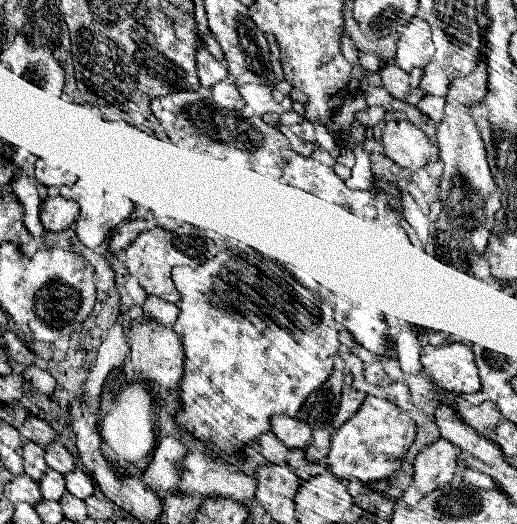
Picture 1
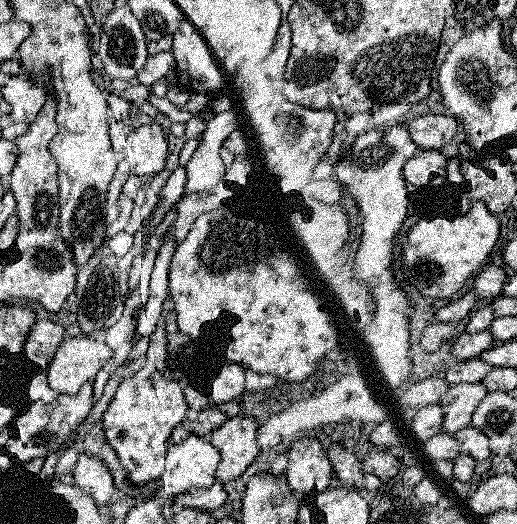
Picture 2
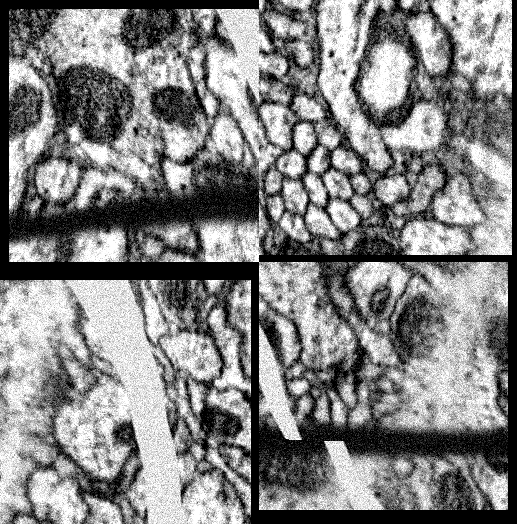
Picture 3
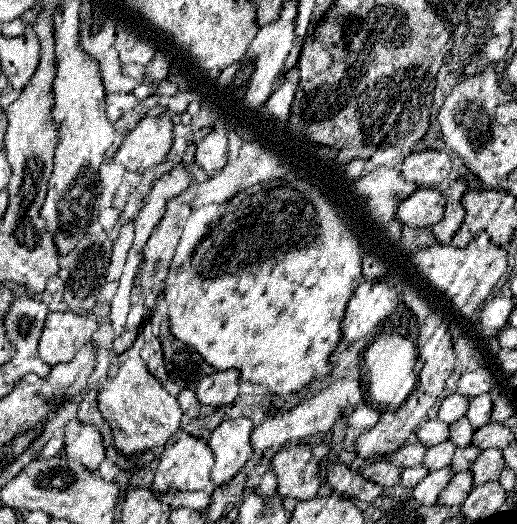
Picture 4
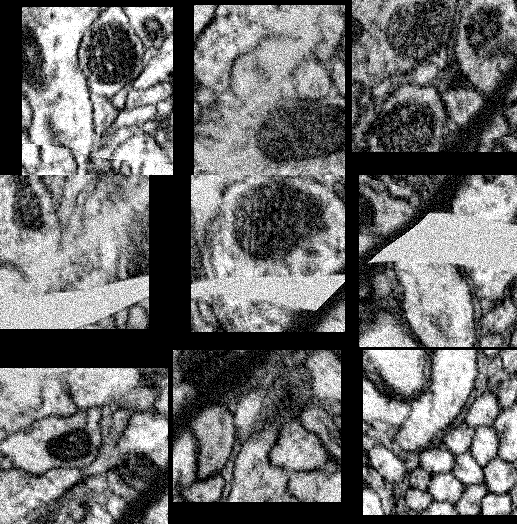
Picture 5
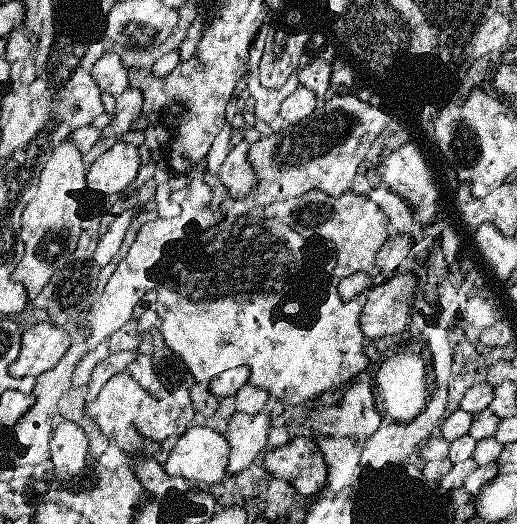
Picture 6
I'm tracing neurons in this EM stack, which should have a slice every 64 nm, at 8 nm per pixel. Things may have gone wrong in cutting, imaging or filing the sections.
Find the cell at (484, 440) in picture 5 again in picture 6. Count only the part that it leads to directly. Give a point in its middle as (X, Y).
(504, 406)

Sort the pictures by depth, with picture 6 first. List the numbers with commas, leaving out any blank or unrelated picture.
6, 1, 4, 2, 3, 5

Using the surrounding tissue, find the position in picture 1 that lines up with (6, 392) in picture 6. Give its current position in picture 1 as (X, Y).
(494, 405)

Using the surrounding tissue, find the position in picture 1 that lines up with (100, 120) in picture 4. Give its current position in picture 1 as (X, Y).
(446, 116)

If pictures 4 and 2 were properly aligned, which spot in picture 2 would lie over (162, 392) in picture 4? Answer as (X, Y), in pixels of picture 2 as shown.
(167, 386)

